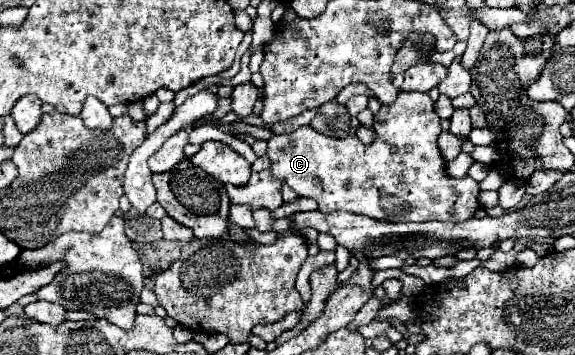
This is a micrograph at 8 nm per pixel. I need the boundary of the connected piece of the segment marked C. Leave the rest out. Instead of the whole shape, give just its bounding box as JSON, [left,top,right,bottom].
[268,92,480,222]

